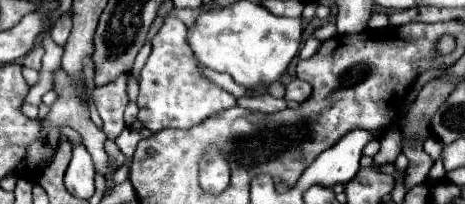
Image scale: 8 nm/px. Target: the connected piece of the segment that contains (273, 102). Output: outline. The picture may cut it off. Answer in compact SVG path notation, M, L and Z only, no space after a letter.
M266 94L266 96L258 96L258 98L242 98L242 100L238 100L238 106L272 114L272 112L286 110L286 100L278 100L278 98L272 98Z

